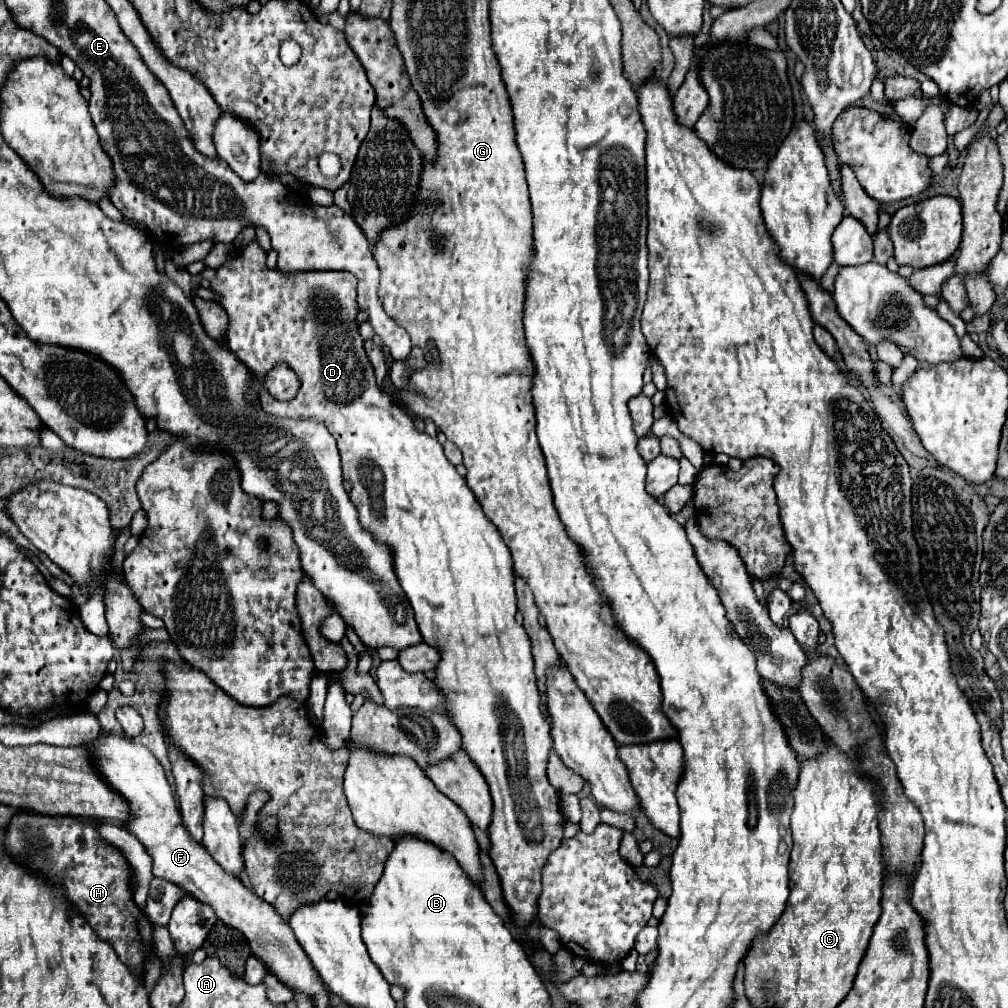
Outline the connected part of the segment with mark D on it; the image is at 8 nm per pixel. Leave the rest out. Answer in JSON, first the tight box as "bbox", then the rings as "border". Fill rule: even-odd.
{"bbox":[212,242,564,926],"border":[[[252,242],[248,248],[240,250],[238,256],[232,262],[226,262],[224,266],[220,266],[216,270],[216,278],[212,280],[212,290],[216,290],[220,294],[220,304],[222,308],[228,312],[228,330],[226,330],[226,340],[230,350],[242,360],[246,362],[246,366],[254,372],[257,378],[264,378],[266,372],[270,368],[274,368],[278,362],[286,362],[298,376],[300,380],[300,392],[296,394],[296,398],[280,402],[274,400],[268,392],[262,390],[260,392],[261,406],[272,416],[278,418],[314,418],[318,422],[322,422],[328,432],[334,436],[334,440],[338,442],[338,450],[340,450],[340,458],[342,458],[342,476],[346,482],[352,484],[350,490],[350,502],[356,506],[358,510],[358,520],[362,524],[362,528],[370,530],[370,534],[374,534],[376,542],[388,544],[392,558],[394,558],[394,572],[398,576],[398,582],[402,586],[402,590],[406,592],[414,614],[416,614],[416,622],[422,634],[422,640],[430,646],[434,646],[442,660],[436,668],[436,686],[446,694],[446,702],[448,702],[448,714],[452,716],[452,722],[456,724],[456,728],[462,734],[462,746],[468,752],[468,756],[472,758],[472,762],[480,768],[480,772],[484,774],[488,786],[490,786],[490,794],[494,800],[494,816],[492,816],[492,824],[488,830],[490,836],[490,844],[492,844],[492,860],[494,866],[500,874],[502,880],[502,890],[504,890],[504,898],[506,902],[510,902],[508,906],[514,912],[514,922],[518,926],[528,926],[536,916],[538,916],[538,894],[540,894],[540,874],[542,868],[546,864],[546,858],[552,854],[552,850],[556,850],[556,846],[562,842],[562,824],[564,824],[564,816],[560,812],[560,796],[558,792],[550,786],[548,778],[546,778],[546,764],[548,764],[548,752],[552,748],[550,742],[550,726],[544,720],[542,712],[540,712],[540,694],[536,692],[536,676],[534,676],[534,660],[532,660],[532,652],[530,652],[530,638],[526,634],[526,630],[522,628],[522,624],[516,622],[516,592],[514,592],[514,570],[512,570],[512,556],[508,546],[504,544],[502,534],[498,532],[498,528],[484,516],[484,510],[480,508],[476,496],[472,494],[472,490],[468,488],[466,480],[456,472],[454,464],[450,464],[450,460],[444,456],[444,450],[440,446],[440,442],[436,438],[430,438],[424,432],[418,432],[414,428],[412,416],[400,408],[394,398],[386,392],[382,392],[374,380],[374,370],[366,358],[364,352],[364,342],[358,334],[358,324],[356,324],[356,314],[358,314],[358,306],[356,306],[356,278],[350,272],[308,272],[308,274],[298,274],[298,278],[294,276],[284,276],[278,270],[268,270],[266,268],[266,252]]]}

